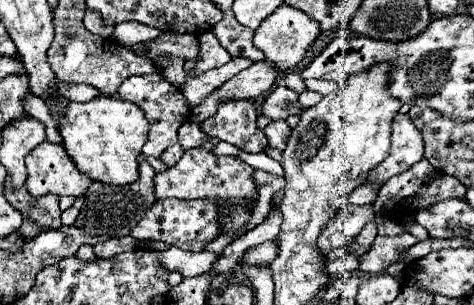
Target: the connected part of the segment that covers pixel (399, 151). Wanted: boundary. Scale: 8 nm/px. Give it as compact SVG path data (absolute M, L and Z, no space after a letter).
M397 114L391 128L391 154L369 172L369 182L385 184L389 178L407 172L423 158L421 132L413 128L407 114Z

